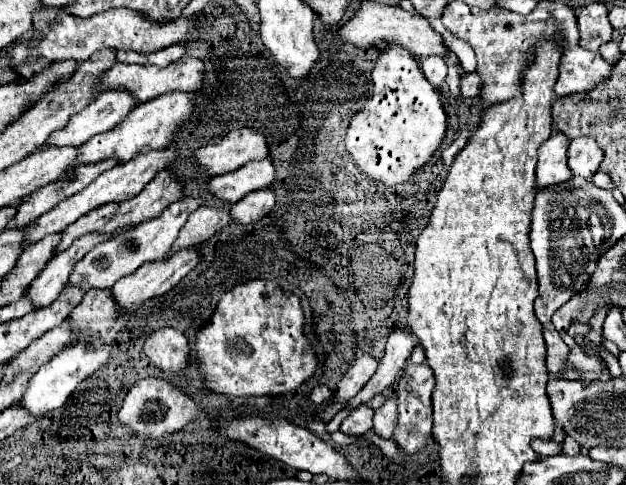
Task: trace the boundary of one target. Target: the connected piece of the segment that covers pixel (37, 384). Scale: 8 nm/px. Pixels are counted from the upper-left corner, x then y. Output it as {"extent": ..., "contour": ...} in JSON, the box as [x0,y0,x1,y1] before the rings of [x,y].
{"extent":[19,343,113,415],"contour":[[[77,343],[73,347],[65,347],[29,379],[29,387],[19,401],[19,407],[29,409],[31,415],[43,415],[47,411],[59,409],[81,381],[91,377],[111,359],[111,347],[113,343],[103,345],[103,347],[93,347],[91,343]]]}

